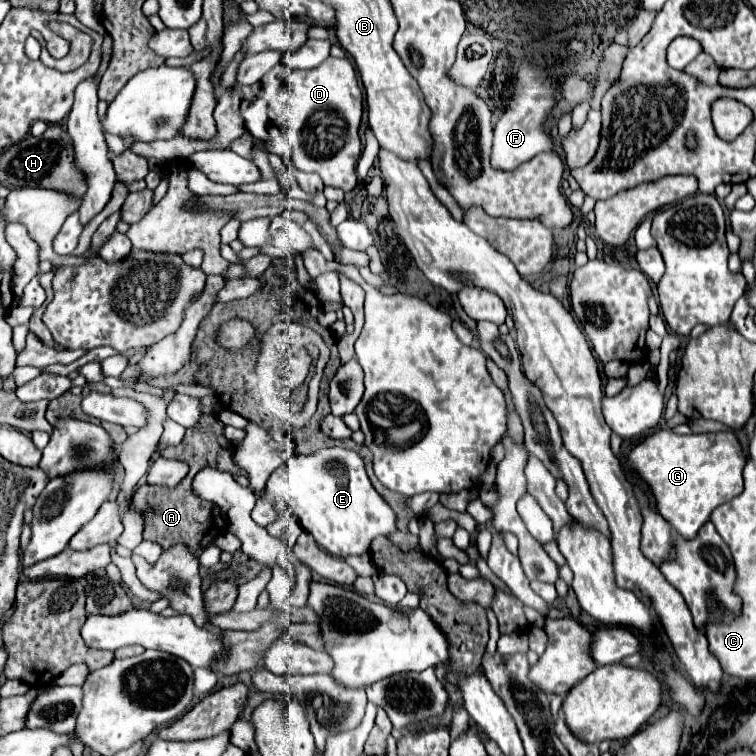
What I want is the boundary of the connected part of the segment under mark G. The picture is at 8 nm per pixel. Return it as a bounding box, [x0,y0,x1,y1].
[625,428,745,540]

